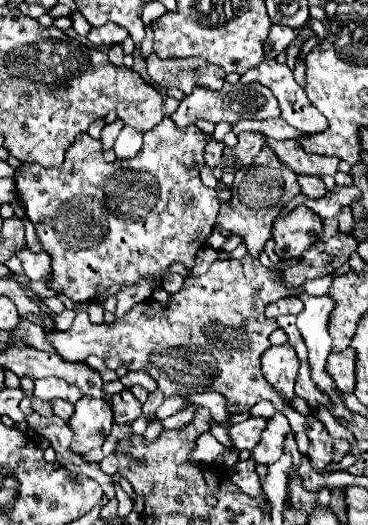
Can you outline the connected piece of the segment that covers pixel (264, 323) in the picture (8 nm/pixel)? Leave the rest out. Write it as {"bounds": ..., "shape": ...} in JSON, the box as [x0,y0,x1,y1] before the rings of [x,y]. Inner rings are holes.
{"bounds":[45,255,333,413],"shape":[[[245,255],[245,259],[215,261],[215,263],[209,267],[209,271],[207,271],[205,275],[201,275],[201,277],[187,275],[187,277],[185,277],[185,285],[183,285],[177,293],[173,293],[167,301],[163,301],[163,303],[159,303],[159,301],[143,301],[143,303],[137,303],[129,313],[125,313],[123,317],[117,317],[117,319],[115,319],[113,323],[109,323],[109,325],[107,325],[107,323],[93,325],[93,323],[89,321],[89,317],[87,317],[87,311],[79,309],[75,301],[69,301],[65,295],[57,295],[57,297],[65,303],[67,309],[73,309],[73,311],[77,313],[77,317],[75,317],[75,321],[73,321],[73,325],[71,325],[69,331],[65,331],[65,333],[61,333],[61,331],[45,333],[45,339],[51,343],[51,347],[57,351],[57,355],[59,355],[61,359],[65,359],[65,361],[85,361],[85,359],[93,353],[93,355],[97,355],[99,359],[103,359],[103,363],[105,363],[107,369],[113,369],[113,371],[115,371],[117,367],[125,365],[129,371],[145,371],[145,373],[149,373],[149,375],[159,383],[159,389],[165,393],[165,397],[169,397],[169,395],[191,395],[191,393],[203,393],[203,391],[219,391],[219,393],[223,393],[225,399],[227,399],[227,409],[229,409],[229,413],[245,413],[245,411],[249,411],[255,403],[259,403],[259,401],[263,401],[263,399],[265,399],[265,401],[273,401],[273,399],[275,399],[275,391],[273,391],[273,387],[265,381],[265,377],[263,377],[263,373],[261,373],[261,361],[259,361],[261,353],[265,353],[265,349],[271,347],[269,335],[277,329],[277,321],[265,317],[265,305],[271,303],[271,301],[277,301],[277,299],[281,299],[281,297],[290,295],[299,296],[302,292],[314,296],[324,295],[327,293],[333,281],[332,277],[327,275],[319,279],[307,280],[302,286],[290,291],[283,285],[281,273],[275,273],[273,269],[263,267],[259,261],[249,261],[249,265],[247,265],[247,257],[249,257],[249,255]]]}

